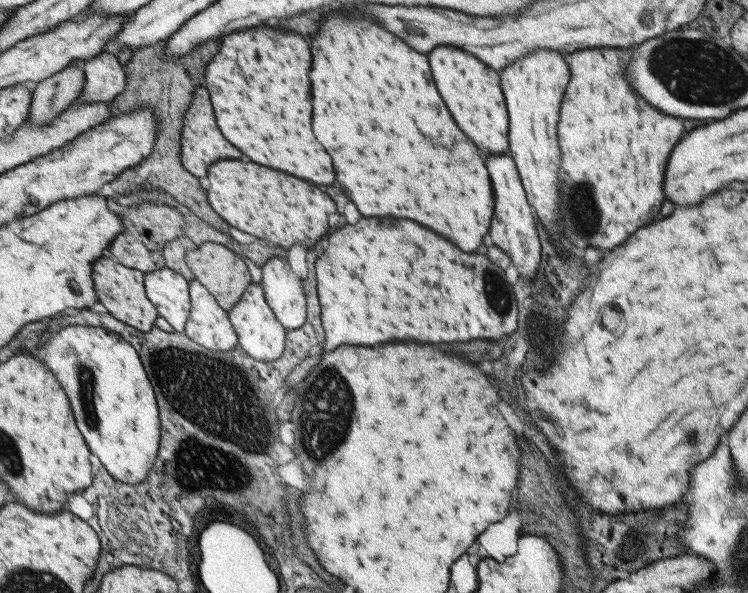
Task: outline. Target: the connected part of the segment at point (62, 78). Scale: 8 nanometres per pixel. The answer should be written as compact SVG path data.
M72 64L51 78L42 80L32 93L30 121L37 126L51 124L80 98L85 85L84 69Z

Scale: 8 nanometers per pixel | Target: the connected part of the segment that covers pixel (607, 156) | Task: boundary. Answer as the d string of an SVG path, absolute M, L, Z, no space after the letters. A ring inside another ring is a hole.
M601 47L577 50L564 54L564 60L568 63L570 77L560 102L556 126L561 152L561 204L558 207L562 235L569 244L576 246L579 253L589 246L611 250L657 216L663 202L663 170L671 146L675 146L683 134L683 120L665 116L633 92L625 80L625 68L631 60L629 49Z

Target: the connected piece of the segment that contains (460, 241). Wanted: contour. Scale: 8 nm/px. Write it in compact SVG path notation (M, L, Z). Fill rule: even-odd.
M329 12L325 16L325 20L321 22L321 28L317 28L317 32L313 34L313 40L309 42L309 50L311 50L311 72L309 72L311 108L313 108L311 130L313 130L315 138L321 140L321 144L325 144L325 152L333 160L337 182L343 188L343 192L347 194L347 198L357 206L361 216L387 216L389 214L389 216L397 216L397 218L409 218L409 220L417 220L417 224L425 224L427 228L433 228L433 232L441 232L441 236L449 236L449 240L453 240L453 244L457 244L457 248L465 248L465 252L473 252L477 246L481 246L483 234L487 234L489 220L493 214L491 182L489 182L487 170L483 166L483 160L481 160L477 148L455 126L443 100L439 98L433 78L431 78L427 56L411 50L397 36L383 30L373 20L373 16L367 16L367 14L365 16L347 16L343 12Z

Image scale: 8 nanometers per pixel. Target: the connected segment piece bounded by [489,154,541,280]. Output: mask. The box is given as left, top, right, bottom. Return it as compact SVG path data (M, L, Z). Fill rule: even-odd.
M489 154L489 172L493 172L493 188L497 188L497 216L493 216L493 232L489 232L491 242L507 253L510 264L525 279L533 278L539 266L539 240L535 232L535 220L531 216L531 208L525 202L525 194L517 176L514 160L508 154L491 156Z

